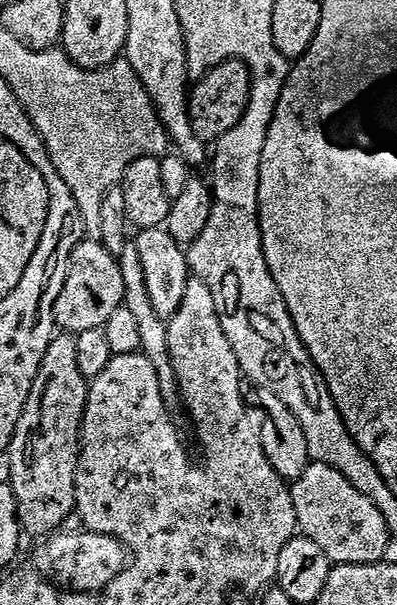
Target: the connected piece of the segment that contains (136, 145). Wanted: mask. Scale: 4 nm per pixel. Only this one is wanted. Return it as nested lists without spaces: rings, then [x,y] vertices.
[[[51,49],[49,56],[43,56],[43,88],[37,86],[35,92],[22,90],[17,93],[17,100],[29,106],[25,112],[44,141],[56,172],[72,191],[78,215],[93,222],[100,219],[102,201],[110,189],[120,185],[127,166],[141,157],[162,157],[171,144],[154,99],[124,56],[105,68],[85,69],[74,63],[64,49]]]

